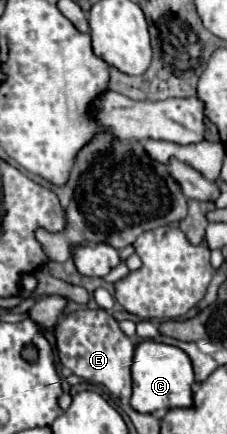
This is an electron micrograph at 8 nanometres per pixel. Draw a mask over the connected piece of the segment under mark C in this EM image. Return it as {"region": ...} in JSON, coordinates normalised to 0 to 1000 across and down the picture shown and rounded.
{"region":[[[617,786],[590,804],[581,836],[581,919],[573,933],[608,952],[678,952],[696,942],[837,938],[846,933],[855,855],[828,818],[758,795],[687,786]]]}

